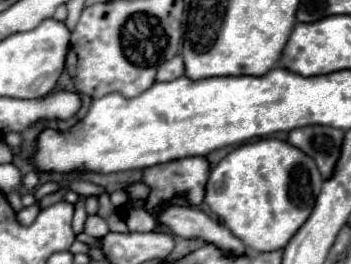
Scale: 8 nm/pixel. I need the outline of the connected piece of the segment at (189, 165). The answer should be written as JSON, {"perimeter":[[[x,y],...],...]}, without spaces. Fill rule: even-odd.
{"perimeter":[[[187,157],[183,161],[171,161],[167,165],[145,169],[143,181],[153,187],[147,199],[147,209],[155,213],[157,207],[171,201],[177,191],[187,191],[187,201],[191,205],[199,205],[203,201],[207,173],[209,163],[205,157]]]}

